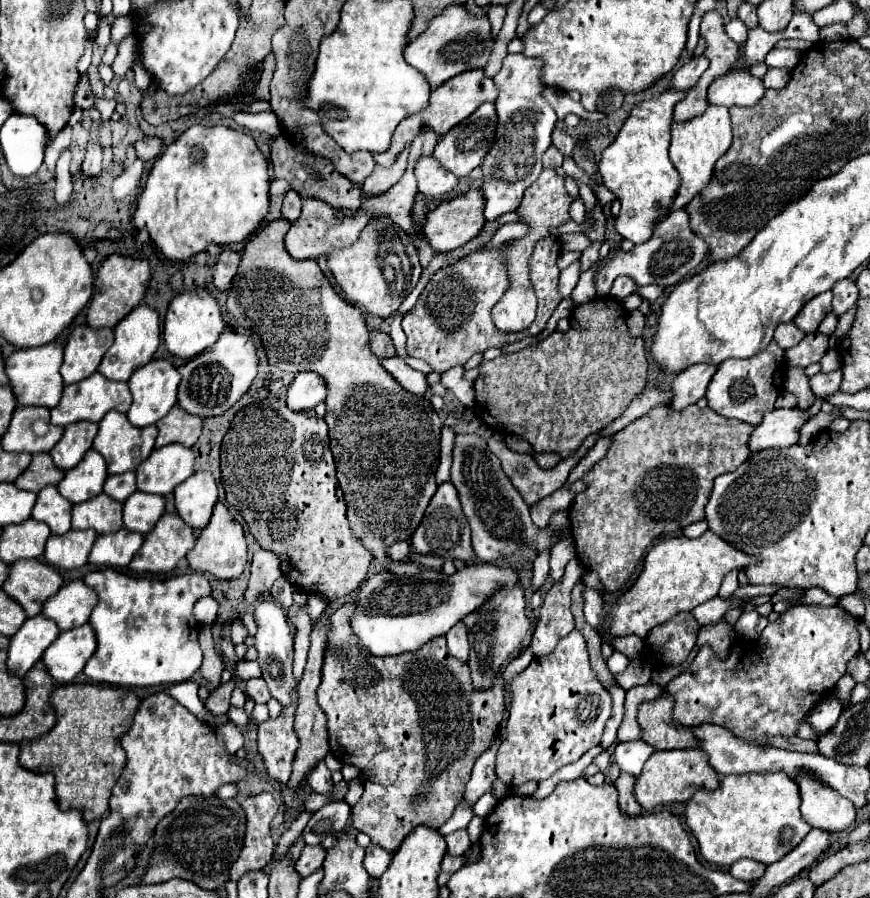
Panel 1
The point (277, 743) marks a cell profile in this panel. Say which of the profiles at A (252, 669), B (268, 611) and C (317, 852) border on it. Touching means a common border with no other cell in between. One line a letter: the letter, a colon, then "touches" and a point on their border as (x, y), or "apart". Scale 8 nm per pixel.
A: apart
B: touches (290, 696)
C: apart

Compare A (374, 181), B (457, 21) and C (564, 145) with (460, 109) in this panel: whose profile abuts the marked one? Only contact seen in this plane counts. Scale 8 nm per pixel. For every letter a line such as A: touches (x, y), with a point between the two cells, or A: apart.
A: touches (395, 157)
B: touches (456, 75)
C: apart

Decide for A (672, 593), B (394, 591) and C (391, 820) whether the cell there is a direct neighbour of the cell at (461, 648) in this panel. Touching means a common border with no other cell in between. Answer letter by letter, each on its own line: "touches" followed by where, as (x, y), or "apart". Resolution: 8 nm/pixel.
A: apart
B: touches (453, 626)
C: touches (450, 653)

